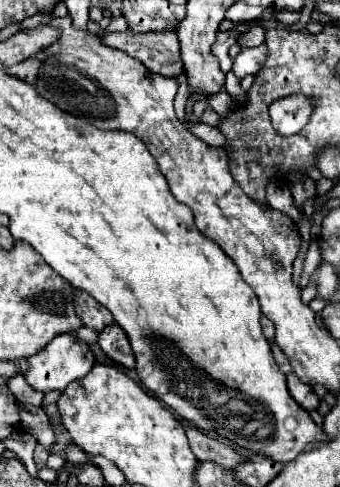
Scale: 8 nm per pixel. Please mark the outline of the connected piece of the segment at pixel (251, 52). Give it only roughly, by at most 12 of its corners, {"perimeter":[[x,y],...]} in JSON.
{"perimeter":[[265,43],[243,49],[233,61],[237,79],[255,75],[267,59]]}

